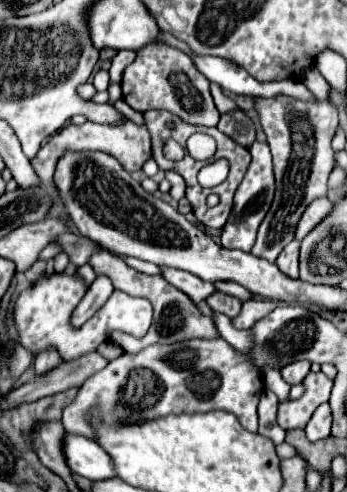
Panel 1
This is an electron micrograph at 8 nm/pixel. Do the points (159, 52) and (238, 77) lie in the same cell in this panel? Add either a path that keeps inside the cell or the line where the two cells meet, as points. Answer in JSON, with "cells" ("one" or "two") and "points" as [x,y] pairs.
{"cells":"two","points":[[190,56],[192,62],[194,63],[194,66],[211,83]]}

